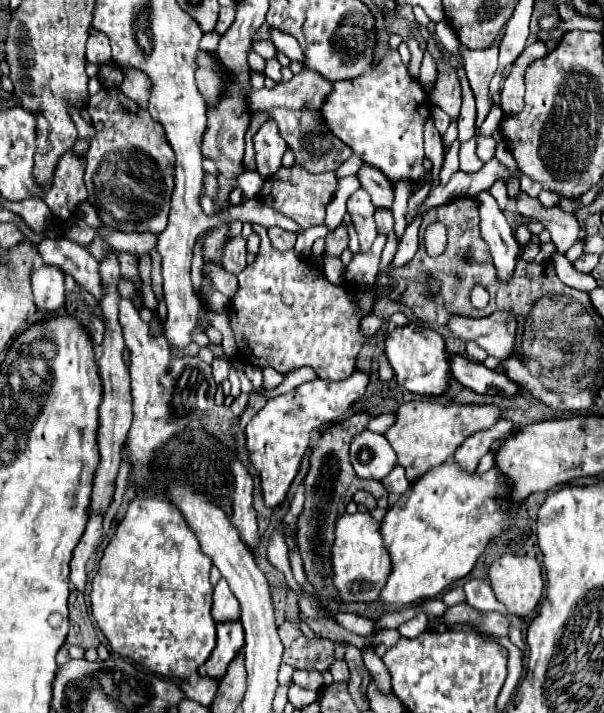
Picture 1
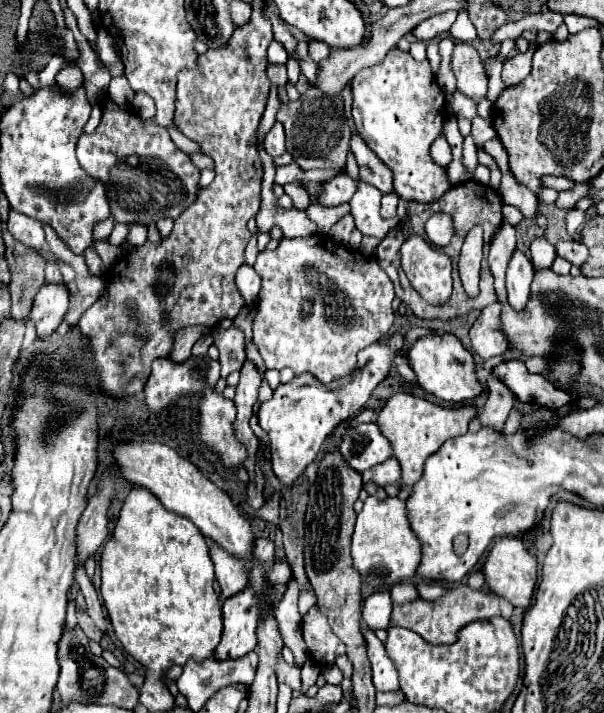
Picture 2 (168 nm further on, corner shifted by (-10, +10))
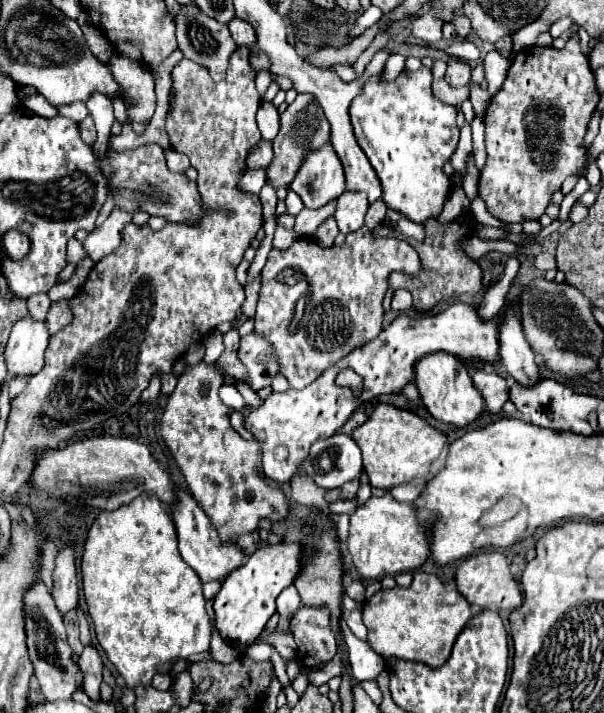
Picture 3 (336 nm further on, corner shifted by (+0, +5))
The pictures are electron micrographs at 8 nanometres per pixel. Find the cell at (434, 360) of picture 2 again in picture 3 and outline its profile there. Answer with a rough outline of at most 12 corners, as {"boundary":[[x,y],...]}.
{"boundary":[[458,357],[416,365],[420,397],[436,421],[458,429],[484,401]]}

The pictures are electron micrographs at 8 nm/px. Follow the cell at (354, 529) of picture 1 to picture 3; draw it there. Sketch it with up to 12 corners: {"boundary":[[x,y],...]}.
{"boundary":[[390,493],[352,513],[348,549],[366,581],[430,557],[416,505]]}

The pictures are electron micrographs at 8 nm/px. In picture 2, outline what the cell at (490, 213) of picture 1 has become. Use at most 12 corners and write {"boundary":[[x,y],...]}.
{"boundary":[[514,250],[506,268],[508,302],[522,310],[530,296],[534,266]]}

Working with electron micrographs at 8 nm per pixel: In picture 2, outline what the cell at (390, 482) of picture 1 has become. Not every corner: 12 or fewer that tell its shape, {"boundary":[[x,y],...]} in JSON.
{"boundary":[[392,460],[364,472],[364,482],[400,484],[400,464]]}

